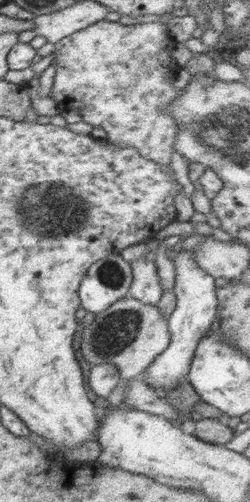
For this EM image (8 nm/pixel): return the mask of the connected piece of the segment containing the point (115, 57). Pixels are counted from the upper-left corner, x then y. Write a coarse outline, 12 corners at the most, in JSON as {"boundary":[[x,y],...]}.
{"boundary":[[157,17],[56,43],[48,96],[170,164],[174,41]]}

